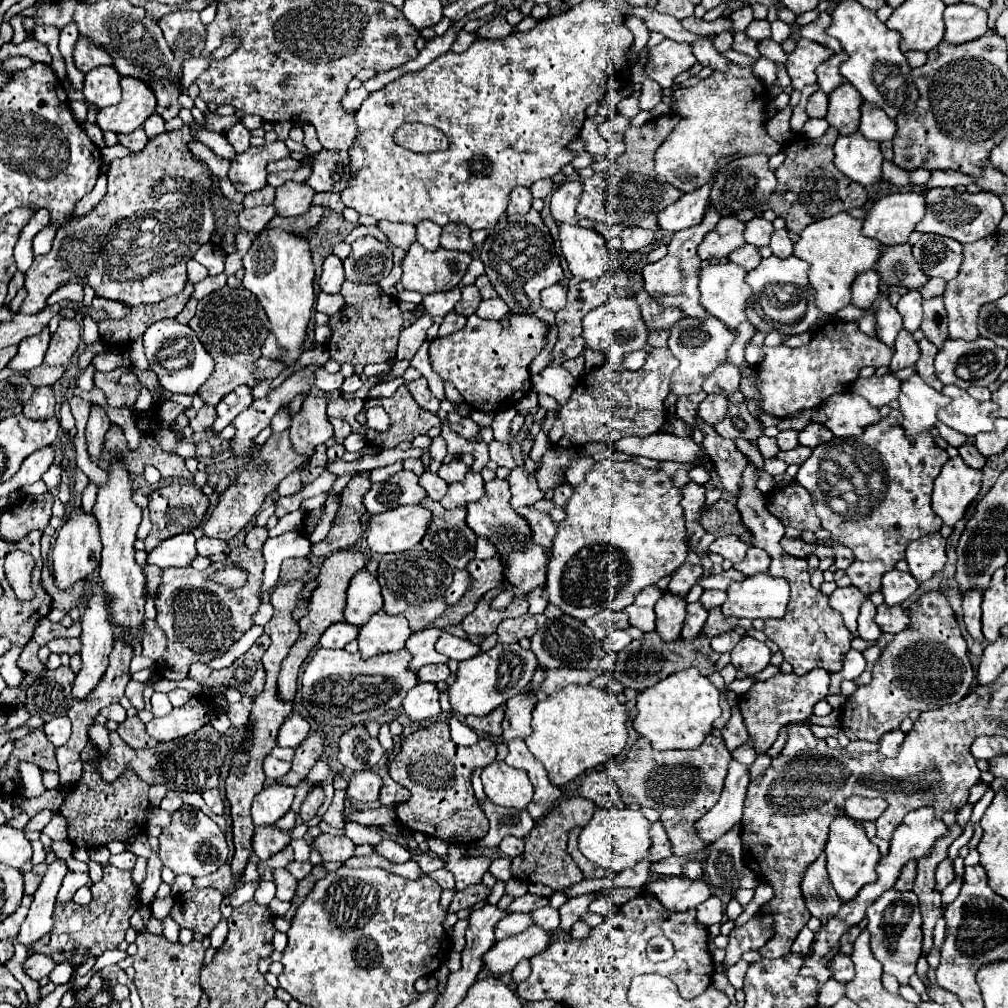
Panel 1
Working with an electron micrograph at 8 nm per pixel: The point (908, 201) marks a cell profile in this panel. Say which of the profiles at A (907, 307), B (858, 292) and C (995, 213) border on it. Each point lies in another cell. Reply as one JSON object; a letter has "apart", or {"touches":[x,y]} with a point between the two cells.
{"A":"apart","B":"apart","C":{"touches":[924,210]}}

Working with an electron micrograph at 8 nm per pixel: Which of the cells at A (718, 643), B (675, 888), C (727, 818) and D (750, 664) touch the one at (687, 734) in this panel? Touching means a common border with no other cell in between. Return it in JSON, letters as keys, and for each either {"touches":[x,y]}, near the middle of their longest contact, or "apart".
{"A":"apart","B":"apart","C":"apart","D":"apart"}

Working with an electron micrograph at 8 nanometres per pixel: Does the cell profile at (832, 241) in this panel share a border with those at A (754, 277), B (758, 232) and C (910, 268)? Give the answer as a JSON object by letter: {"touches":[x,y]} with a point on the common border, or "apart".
{"A":{"touches":[811,286]},"B":"apart","C":{"touches":[879,256]}}

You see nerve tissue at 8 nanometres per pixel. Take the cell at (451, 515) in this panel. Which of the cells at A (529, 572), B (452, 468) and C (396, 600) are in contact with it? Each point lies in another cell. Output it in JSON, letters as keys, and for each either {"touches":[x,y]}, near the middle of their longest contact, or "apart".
{"A":{"touches":[467,524]},"B":"apart","C":{"touches":[437,555]}}

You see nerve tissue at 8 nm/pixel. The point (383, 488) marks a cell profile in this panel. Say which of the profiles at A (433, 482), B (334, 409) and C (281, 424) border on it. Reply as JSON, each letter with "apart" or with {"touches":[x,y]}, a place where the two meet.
{"A":{"touches":[422,487]},"B":"apart","C":"apart"}

